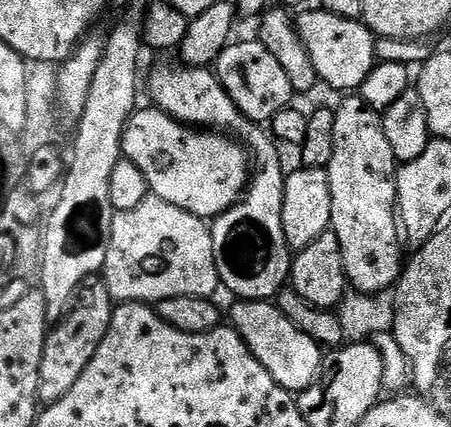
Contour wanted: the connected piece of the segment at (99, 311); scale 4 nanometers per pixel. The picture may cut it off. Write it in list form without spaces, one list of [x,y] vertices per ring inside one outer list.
[[[103,278],[87,279],[78,292],[78,299],[81,299],[80,307],[73,306],[72,316],[62,320],[57,327],[55,324],[44,343],[42,369],[38,369],[38,400],[41,404],[62,401],[62,397],[74,389],[78,377],[82,377],[86,365],[90,365],[90,357],[98,353],[98,345],[102,345],[102,337],[106,337],[110,329],[114,300],[106,289]]]

